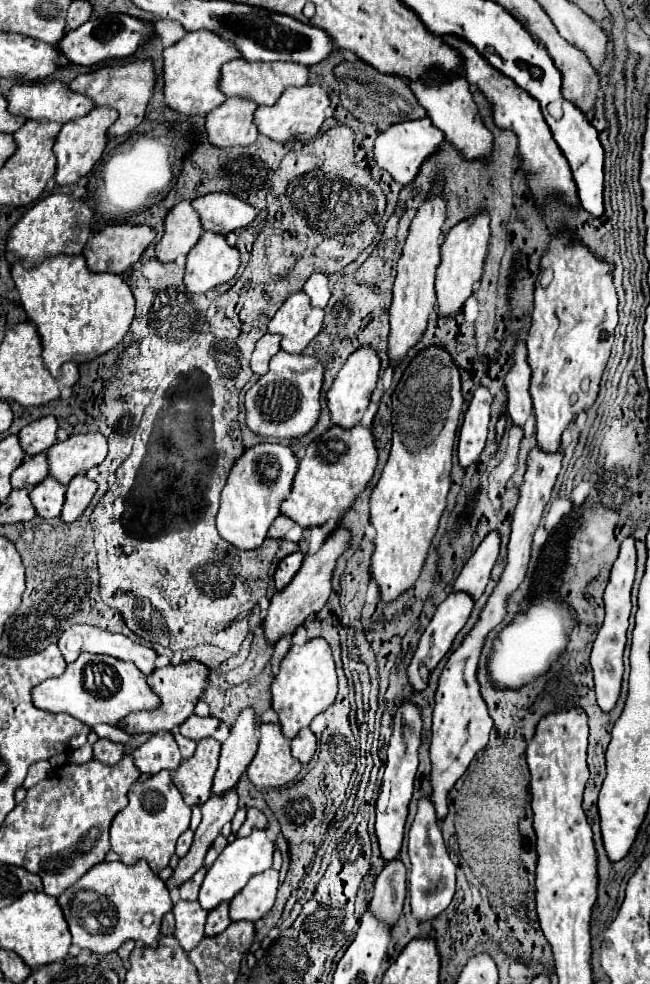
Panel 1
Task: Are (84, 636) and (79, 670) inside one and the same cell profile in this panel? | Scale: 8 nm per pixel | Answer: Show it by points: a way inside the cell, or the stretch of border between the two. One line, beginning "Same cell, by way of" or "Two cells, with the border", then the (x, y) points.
Two cells, with the border (67, 664), (76, 661), (83, 652), (111, 655), (124, 661), (133, 661), (136, 667), (139, 667), (140, 671), (143, 671), (147, 676)

